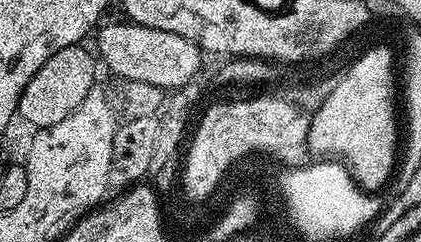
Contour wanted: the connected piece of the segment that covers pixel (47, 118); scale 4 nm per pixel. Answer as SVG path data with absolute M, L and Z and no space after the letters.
M82 44L67 46L59 49L59 52L52 54L44 62L20 95L17 109L21 121L27 121L35 129L55 125L81 105L81 101L97 83L95 79L97 63L94 54L91 51L89 53L84 47Z

